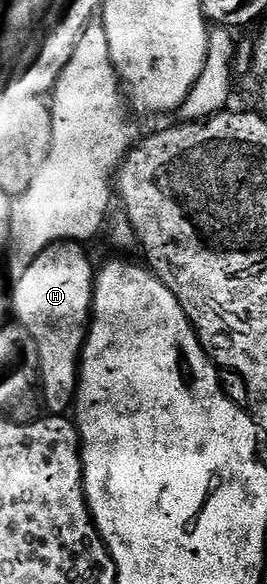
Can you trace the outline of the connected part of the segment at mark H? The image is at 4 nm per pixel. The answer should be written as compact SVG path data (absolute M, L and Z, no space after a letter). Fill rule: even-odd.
M65 242L54 244L32 261L19 281L20 290L16 294L16 312L20 315L23 331L28 332L40 349L42 365L42 390L46 399L46 408L52 414L64 414L68 407L73 407L78 396L78 373L82 368L82 353L86 345L86 329L94 316L94 293L97 273L92 272L88 261L88 252L83 243Z

